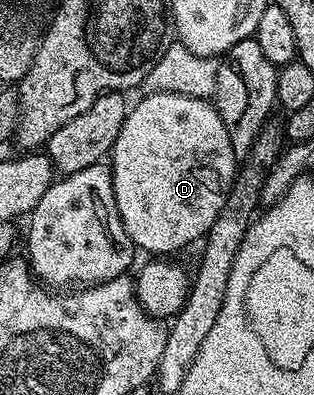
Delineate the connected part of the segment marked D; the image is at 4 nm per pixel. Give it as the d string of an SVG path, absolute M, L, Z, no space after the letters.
M151 93L142 96L141 99L142 101L134 109L132 106L128 110L123 127L119 131L119 139L115 139L113 144L111 172L115 203L123 219L123 227L138 250L146 249L149 255L173 255L169 253L177 253L180 249L187 248L192 241L200 242L208 233L211 223L215 223L215 215L223 211L223 203L227 199L230 187L233 186L233 178L239 168L239 158L233 154L229 132L219 115L216 104L210 103L206 98L193 98L187 94Z

